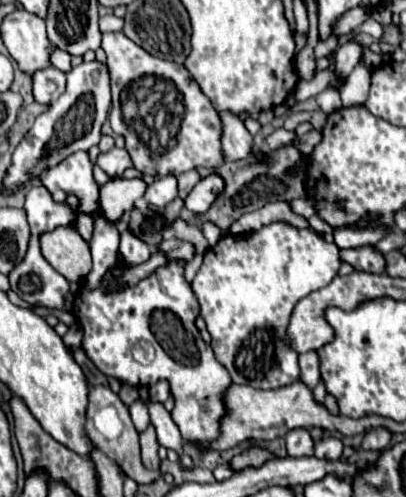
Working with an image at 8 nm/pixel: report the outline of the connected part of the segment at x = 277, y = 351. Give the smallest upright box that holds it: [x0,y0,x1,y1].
[191,223,341,389]

